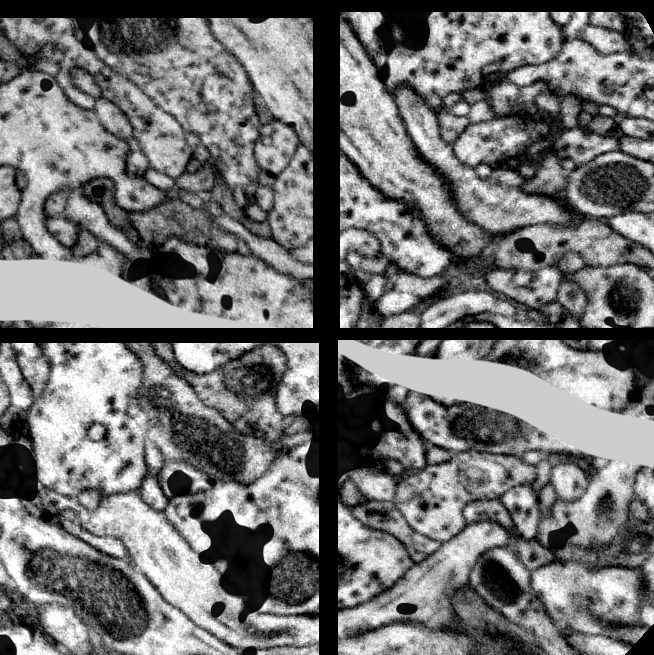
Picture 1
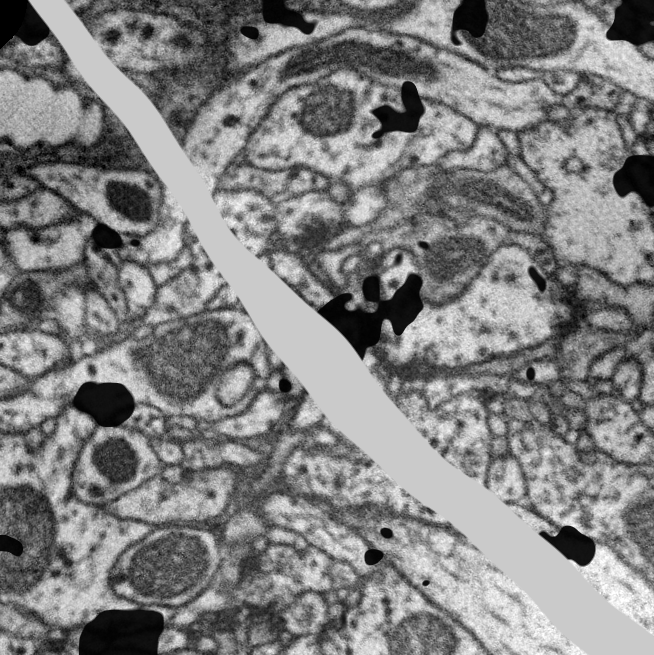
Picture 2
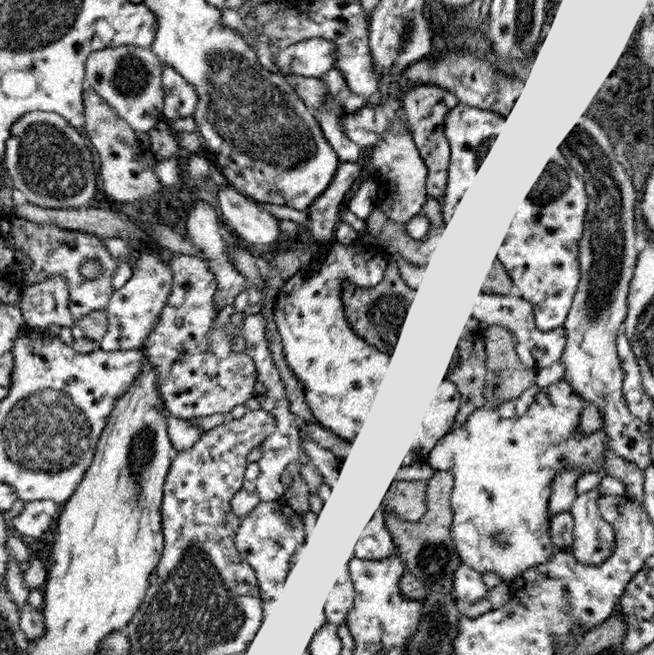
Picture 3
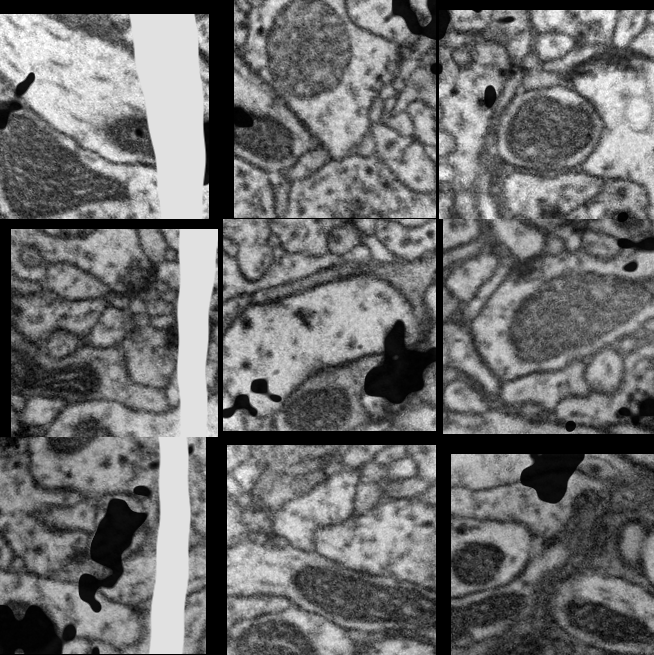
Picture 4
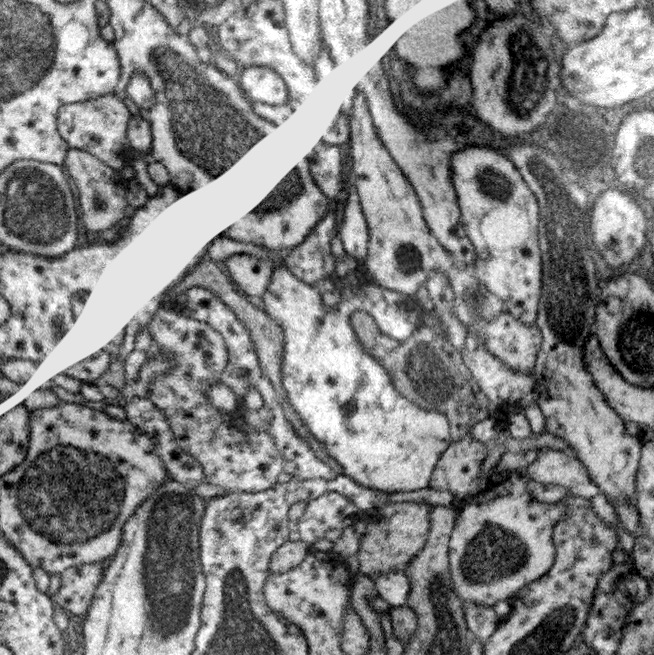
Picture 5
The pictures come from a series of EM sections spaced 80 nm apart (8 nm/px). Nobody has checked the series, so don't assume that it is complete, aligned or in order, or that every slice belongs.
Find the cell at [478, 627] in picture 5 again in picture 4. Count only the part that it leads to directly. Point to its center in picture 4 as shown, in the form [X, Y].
[39, 411]

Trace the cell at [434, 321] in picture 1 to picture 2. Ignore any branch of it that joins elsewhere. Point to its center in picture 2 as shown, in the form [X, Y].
[262, 414]

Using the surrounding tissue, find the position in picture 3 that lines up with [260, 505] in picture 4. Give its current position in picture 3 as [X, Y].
[528, 385]

